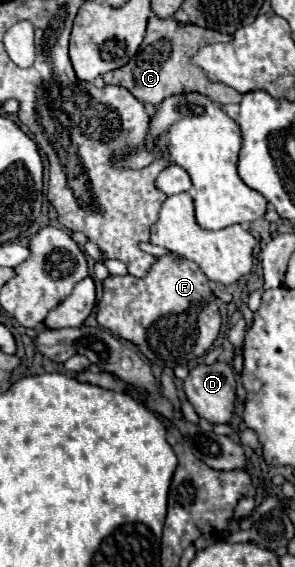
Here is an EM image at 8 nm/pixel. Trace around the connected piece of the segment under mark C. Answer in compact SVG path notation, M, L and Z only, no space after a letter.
M157 16L149 18L147 34L143 44L139 46L139 54L135 54L123 68L117 68L113 72L107 72L103 76L105 84L117 84L127 88L139 102L159 106L167 96L179 96L183 92L197 92L213 100L215 104L239 104L241 94L225 84L211 82L199 68L195 68L189 60L191 56L207 44L217 42L229 42L229 34L221 34L215 30L199 28L193 24L177 24L175 20L163 20Z

